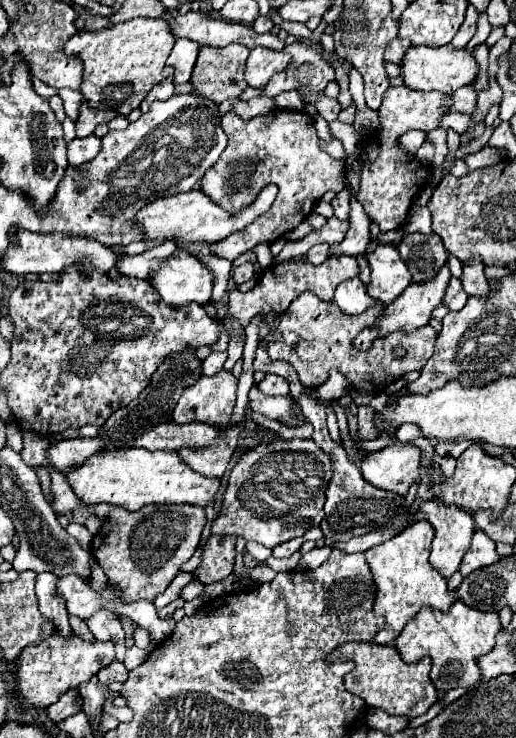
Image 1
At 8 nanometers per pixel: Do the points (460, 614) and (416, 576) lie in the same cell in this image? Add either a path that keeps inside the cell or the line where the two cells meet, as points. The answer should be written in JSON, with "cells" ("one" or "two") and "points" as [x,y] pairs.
{"cells":"two","points":[[392,645],[400,631],[407,625],[407,622],[412,620],[423,606],[432,606],[446,612],[451,607],[451,604],[458,599]]}

